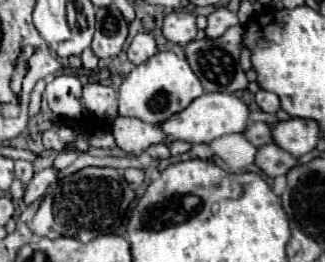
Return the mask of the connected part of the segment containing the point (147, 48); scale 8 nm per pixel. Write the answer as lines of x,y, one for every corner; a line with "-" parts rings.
140,33
132,39
130,47
128,47
128,59
134,63
134,65
140,65
144,61
148,61
154,53
158,53
158,47
156,47
156,41
150,33

